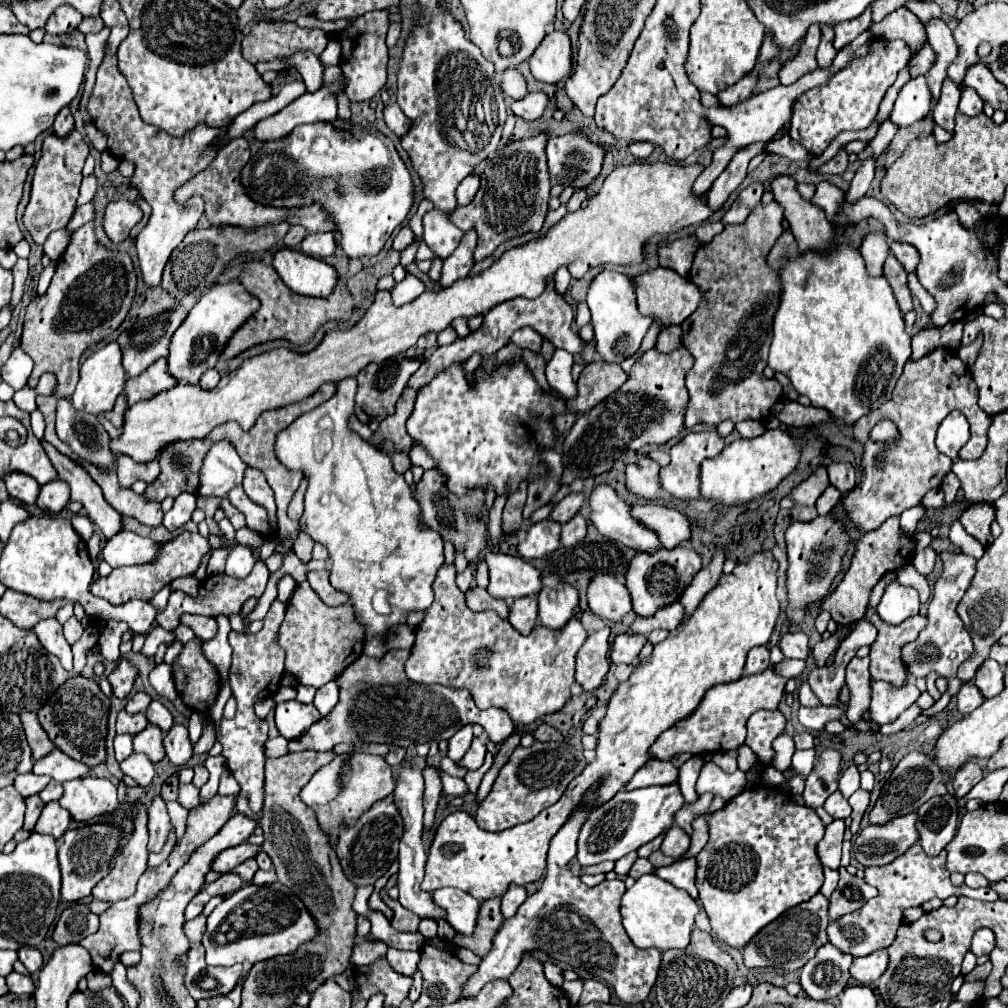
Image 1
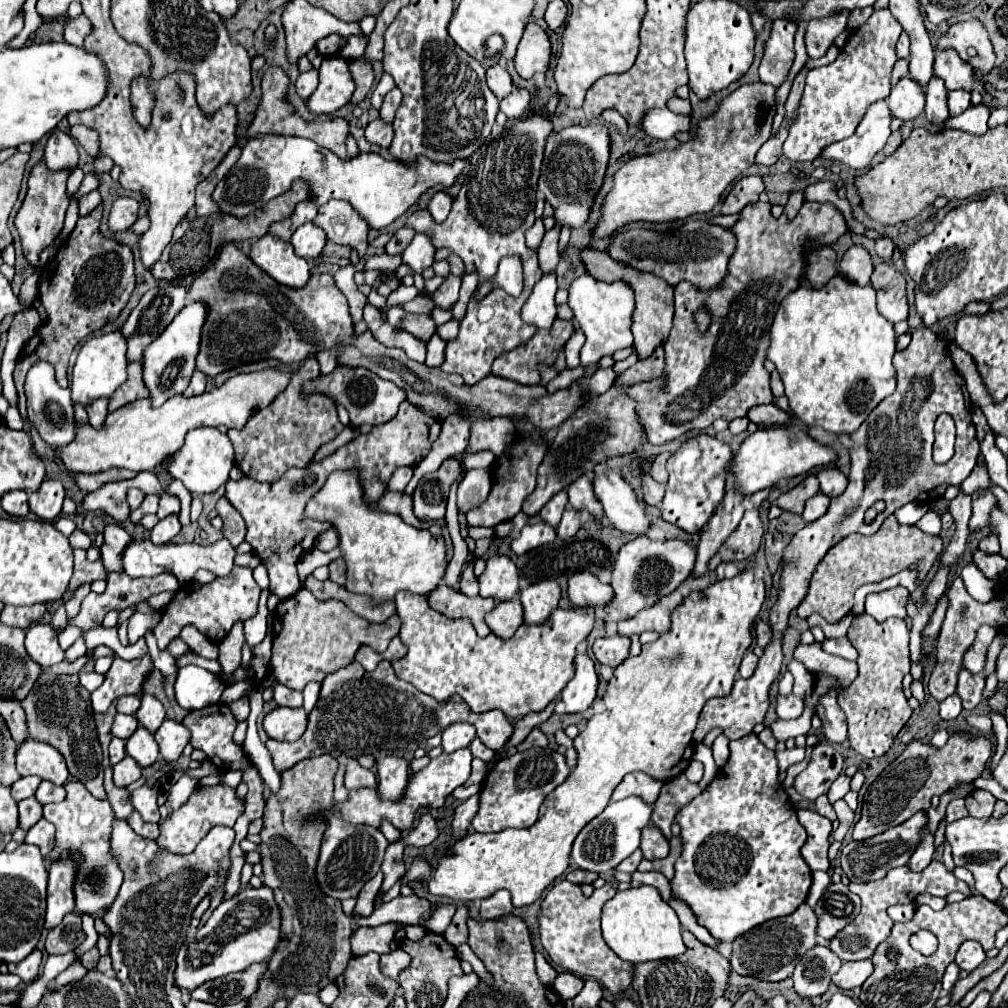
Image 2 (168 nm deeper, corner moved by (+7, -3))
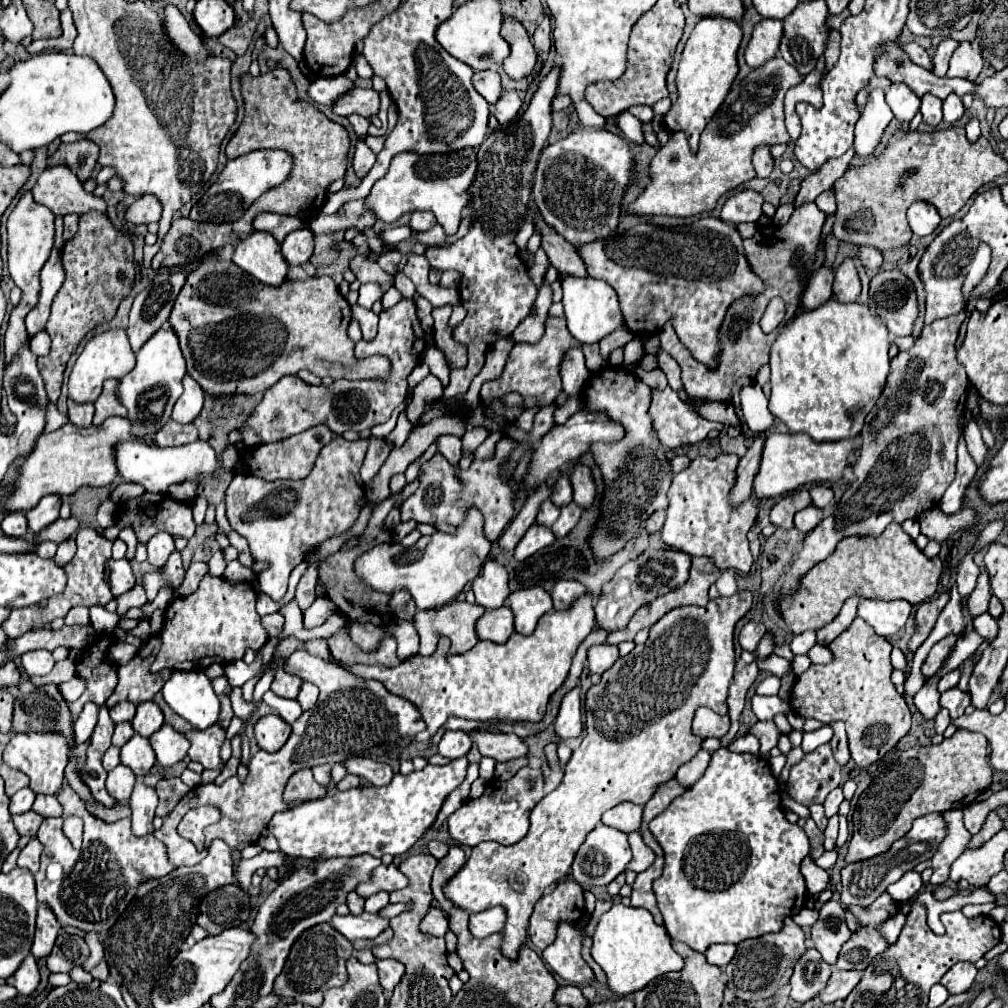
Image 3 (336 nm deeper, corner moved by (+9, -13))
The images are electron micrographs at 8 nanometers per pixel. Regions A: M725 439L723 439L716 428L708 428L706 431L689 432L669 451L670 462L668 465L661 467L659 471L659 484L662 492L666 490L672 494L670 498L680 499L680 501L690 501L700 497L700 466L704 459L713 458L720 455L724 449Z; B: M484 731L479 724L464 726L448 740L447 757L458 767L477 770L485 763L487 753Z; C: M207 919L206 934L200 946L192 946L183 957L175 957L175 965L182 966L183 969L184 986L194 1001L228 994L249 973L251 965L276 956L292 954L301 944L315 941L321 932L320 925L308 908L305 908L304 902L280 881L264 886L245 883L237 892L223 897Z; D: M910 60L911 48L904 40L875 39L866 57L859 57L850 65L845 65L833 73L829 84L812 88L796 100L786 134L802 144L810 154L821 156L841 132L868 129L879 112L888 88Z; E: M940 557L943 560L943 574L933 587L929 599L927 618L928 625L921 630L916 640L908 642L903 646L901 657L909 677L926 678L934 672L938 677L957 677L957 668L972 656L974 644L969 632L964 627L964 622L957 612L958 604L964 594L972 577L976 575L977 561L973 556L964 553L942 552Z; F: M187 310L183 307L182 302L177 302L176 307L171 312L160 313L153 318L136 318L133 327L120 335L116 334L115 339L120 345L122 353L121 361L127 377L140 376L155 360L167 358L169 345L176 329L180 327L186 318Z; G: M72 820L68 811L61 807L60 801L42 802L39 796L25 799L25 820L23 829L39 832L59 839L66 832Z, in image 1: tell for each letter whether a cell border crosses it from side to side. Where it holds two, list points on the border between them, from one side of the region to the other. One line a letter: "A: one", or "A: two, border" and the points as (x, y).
A: one
B: two, border (481, 737), (477, 736), (470, 743), (459, 763)
C: two, border (202, 943), (204, 958), (211, 965), (229, 966), (240, 962), (250, 965)
D: one
E: one
F: one
G: two, border (45, 803), (33, 827), (34, 830)

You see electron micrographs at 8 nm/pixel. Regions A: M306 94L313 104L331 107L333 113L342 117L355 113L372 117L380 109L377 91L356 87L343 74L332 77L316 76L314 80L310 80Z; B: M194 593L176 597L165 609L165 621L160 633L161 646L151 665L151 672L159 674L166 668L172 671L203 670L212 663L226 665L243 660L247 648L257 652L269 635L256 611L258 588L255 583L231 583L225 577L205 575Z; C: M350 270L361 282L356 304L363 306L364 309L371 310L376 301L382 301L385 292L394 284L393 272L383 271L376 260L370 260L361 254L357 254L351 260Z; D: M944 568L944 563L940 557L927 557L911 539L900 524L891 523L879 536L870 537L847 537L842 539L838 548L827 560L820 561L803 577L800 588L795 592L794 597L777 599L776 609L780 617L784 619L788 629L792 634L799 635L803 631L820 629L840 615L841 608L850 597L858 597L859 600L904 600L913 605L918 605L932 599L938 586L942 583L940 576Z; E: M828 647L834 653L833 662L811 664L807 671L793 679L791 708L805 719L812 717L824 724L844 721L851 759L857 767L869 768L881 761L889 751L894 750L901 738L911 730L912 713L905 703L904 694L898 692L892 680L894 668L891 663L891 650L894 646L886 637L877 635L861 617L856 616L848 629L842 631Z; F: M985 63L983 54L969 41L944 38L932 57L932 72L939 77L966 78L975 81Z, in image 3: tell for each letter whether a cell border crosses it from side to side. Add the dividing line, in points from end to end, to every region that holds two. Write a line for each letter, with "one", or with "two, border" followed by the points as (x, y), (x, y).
A: two, border (355, 87), (353, 86), (343, 92), (330, 106)
B: one
C: two, border (361, 284), (377, 281), (384, 292)
D: one
E: one
F: two, border (959, 43), (949, 59), (946, 74)

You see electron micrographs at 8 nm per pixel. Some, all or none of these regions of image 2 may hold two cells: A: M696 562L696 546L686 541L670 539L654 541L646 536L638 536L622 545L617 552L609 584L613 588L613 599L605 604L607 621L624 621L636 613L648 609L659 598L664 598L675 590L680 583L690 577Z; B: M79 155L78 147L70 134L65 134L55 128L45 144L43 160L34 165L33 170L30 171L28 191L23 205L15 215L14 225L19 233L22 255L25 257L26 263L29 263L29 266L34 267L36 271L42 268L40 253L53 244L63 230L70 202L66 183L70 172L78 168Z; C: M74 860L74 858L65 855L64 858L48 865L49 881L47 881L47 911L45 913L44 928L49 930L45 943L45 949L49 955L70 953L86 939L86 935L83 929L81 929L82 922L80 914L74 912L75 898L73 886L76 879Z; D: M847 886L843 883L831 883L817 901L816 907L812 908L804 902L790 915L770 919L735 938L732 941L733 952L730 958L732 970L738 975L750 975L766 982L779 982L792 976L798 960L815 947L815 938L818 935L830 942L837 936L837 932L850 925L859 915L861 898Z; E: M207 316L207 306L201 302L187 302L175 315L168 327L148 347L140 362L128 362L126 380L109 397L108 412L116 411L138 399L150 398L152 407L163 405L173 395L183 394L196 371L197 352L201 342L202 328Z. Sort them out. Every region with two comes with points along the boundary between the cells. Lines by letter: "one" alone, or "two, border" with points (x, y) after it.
A: one
B: two, border (42, 161), (49, 170), (67, 170), (69, 172)
C: two, border (73, 912), (69, 912), (57, 926), (49, 930)
D: two, border (814, 908), (813, 911), (817, 920), (817, 935)
E: two, border (140, 362), (141, 377), (149, 397)

